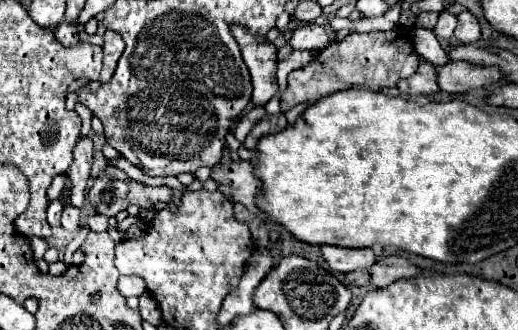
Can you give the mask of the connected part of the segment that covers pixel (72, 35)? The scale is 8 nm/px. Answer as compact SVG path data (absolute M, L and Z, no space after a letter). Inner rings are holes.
M62 21L56 29L54 29L54 35L56 39L66 45L66 47L74 47L78 43L78 29L76 29L76 23L68 23L68 21Z

